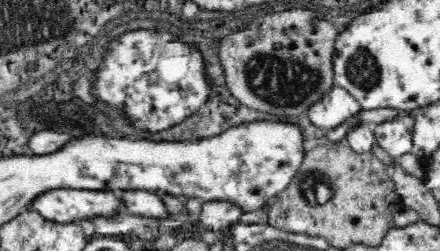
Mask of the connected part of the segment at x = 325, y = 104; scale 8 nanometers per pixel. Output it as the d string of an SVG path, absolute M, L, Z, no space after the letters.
M333 85L310 106L306 115L314 126L326 132L354 117L359 110L360 103L345 88Z

